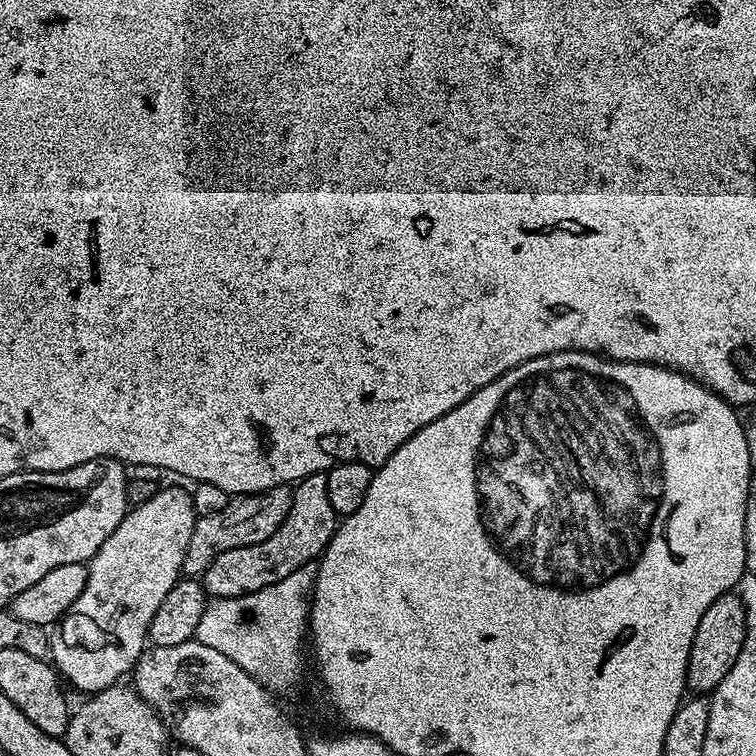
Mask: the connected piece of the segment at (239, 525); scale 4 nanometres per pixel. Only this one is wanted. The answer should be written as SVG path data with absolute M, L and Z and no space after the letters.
M280 484L277 488L265 492L236 494L229 499L226 510L221 510L219 514L199 517L194 526L194 534L190 534L190 546L186 546L183 575L188 578L203 577L210 562L214 562L218 554L266 542L266 538L270 538L270 534L274 534L278 526L282 526L286 514L290 514L292 494L293 489L286 484Z

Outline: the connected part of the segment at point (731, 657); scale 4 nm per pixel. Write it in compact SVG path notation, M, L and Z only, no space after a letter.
M735 591L724 592L702 614L702 622L698 622L698 634L694 634L694 642L690 646L688 659L688 688L696 694L711 694L730 674L730 666L738 662L738 654L742 654L742 646L746 638L746 614L744 603Z

